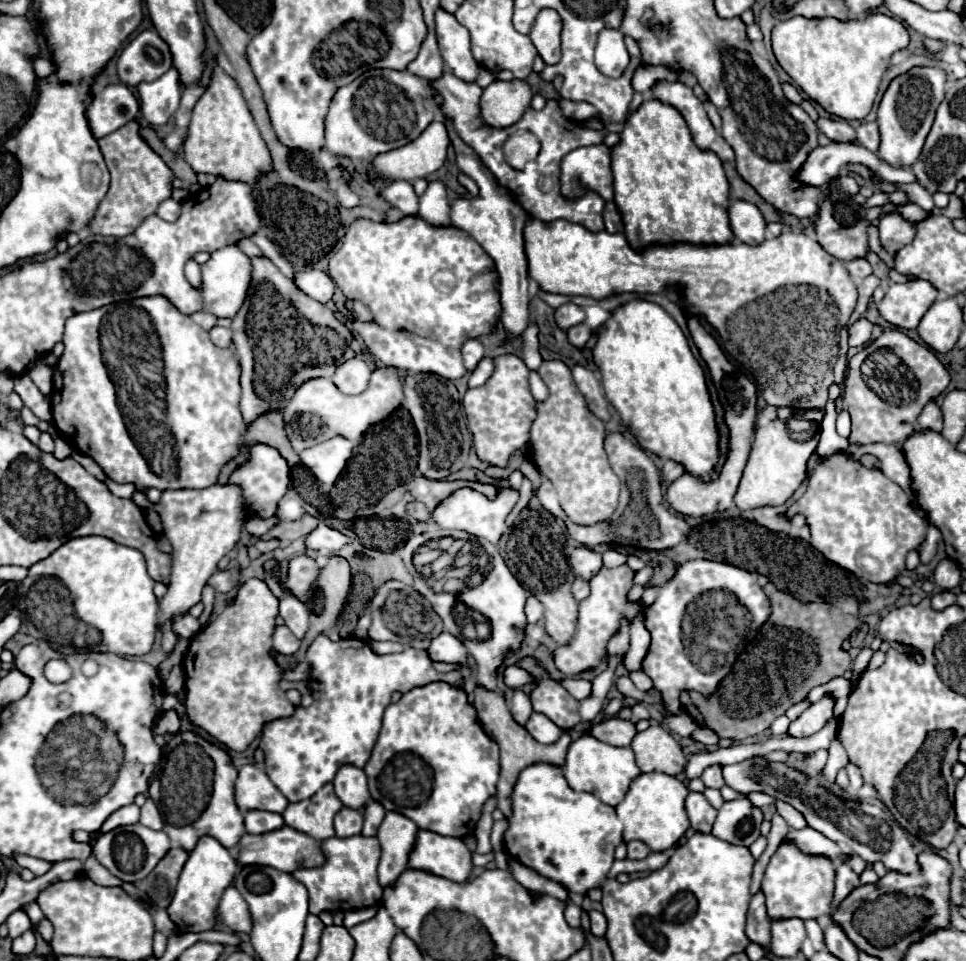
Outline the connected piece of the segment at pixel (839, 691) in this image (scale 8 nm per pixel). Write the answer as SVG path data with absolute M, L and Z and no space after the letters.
M833 678L831 682L823 684L823 686L817 686L809 692L807 700L809 702L817 702L821 696L825 694L831 694L835 699L835 706L833 710L834 717L840 717L847 707L847 696L851 692L851 686L849 686L849 680L845 678Z

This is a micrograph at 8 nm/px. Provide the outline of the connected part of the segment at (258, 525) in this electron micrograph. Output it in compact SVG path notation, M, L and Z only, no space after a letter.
M273 516L273 518L269 518L269 520L259 520L259 518L249 518L247 522L245 522L245 528L257 538L257 536L263 536L273 524L277 524L279 522L279 518L277 516Z

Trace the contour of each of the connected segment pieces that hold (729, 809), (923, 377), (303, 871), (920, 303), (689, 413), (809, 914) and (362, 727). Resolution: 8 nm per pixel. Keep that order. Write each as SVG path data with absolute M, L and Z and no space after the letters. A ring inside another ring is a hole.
M739 796L737 800L729 800L719 808L711 834L731 844L751 846L761 836L759 834L761 822L763 822L763 812L757 806L753 806L749 798ZM747 818L751 820L751 824L743 826Z
M897 328L885 330L847 364L843 400L851 414L849 440L853 444L903 444L915 434L919 412L927 402L945 392L949 382L949 372L927 346L917 344Z
M351 836L351 838L329 838L323 840L325 862L317 868L297 868L293 872L295 880L299 880L309 890L309 912L349 912L359 908L377 906L383 896L383 888L377 882L377 864L381 856L379 840L367 836Z
M915 278L903 284L891 284L877 308L889 324L901 330L913 330L937 300L937 294L939 292L931 282Z
M631 300L617 308L605 322L605 332L593 348L593 360L601 370L601 384L605 398L619 412L629 432L637 438L643 450L649 450L665 460L683 464L691 476L709 476L719 464L719 428L715 420L713 402L707 390L705 372L693 356L689 342L677 322L657 304L647 300Z
M781 844L779 850L773 854L761 890L767 898L767 914L769 918L821 918L831 912L831 898L833 898L833 878L835 878L835 864L827 858L805 856L793 844Z
M321 634L315 638L313 646L307 650L307 660L311 664L311 678L307 682L309 682L309 688L313 690L313 704L309 708L297 706L293 716L277 718L265 724L263 734L261 734L261 744L259 744L259 748L265 754L263 766L265 766L267 776L289 802L311 798L323 784L333 780L341 764L353 764L359 768L367 764L371 750L375 746L379 728L381 728L383 710L389 706L391 694L395 690L409 692L415 686L423 686L435 680L443 680L449 684L461 684L461 674L457 670L447 672L447 674L435 672L427 650L407 648L401 654L379 656L369 648L367 642L357 640L357 638L345 640L345 642L333 642L329 640L327 634Z

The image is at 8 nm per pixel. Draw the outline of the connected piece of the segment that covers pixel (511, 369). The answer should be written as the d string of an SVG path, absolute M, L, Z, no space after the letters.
M501 354L493 360L495 370L491 378L475 390L467 390L463 408L467 414L469 430L473 432L473 444L477 456L489 464L505 466L509 456L523 448L529 440L529 428L535 420L535 398L529 390L529 368L515 354Z

